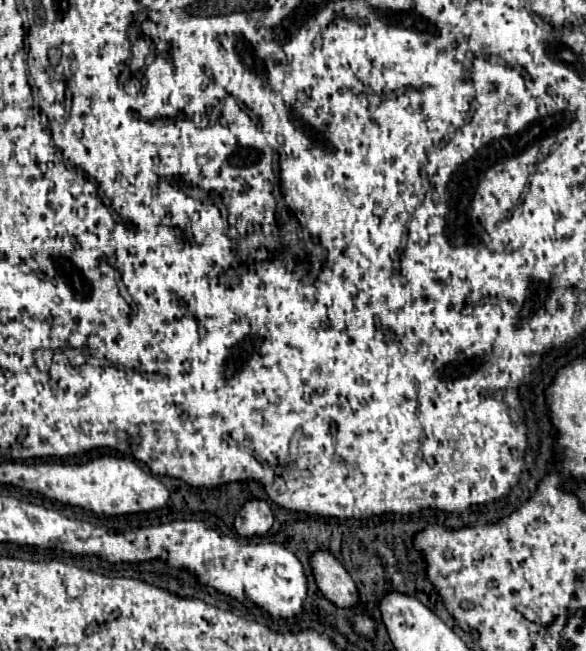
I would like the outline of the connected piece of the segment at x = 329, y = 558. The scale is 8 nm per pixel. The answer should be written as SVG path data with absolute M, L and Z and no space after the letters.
M316 550L310 556L312 574L320 592L340 608L356 606L358 590L346 568L328 550Z

